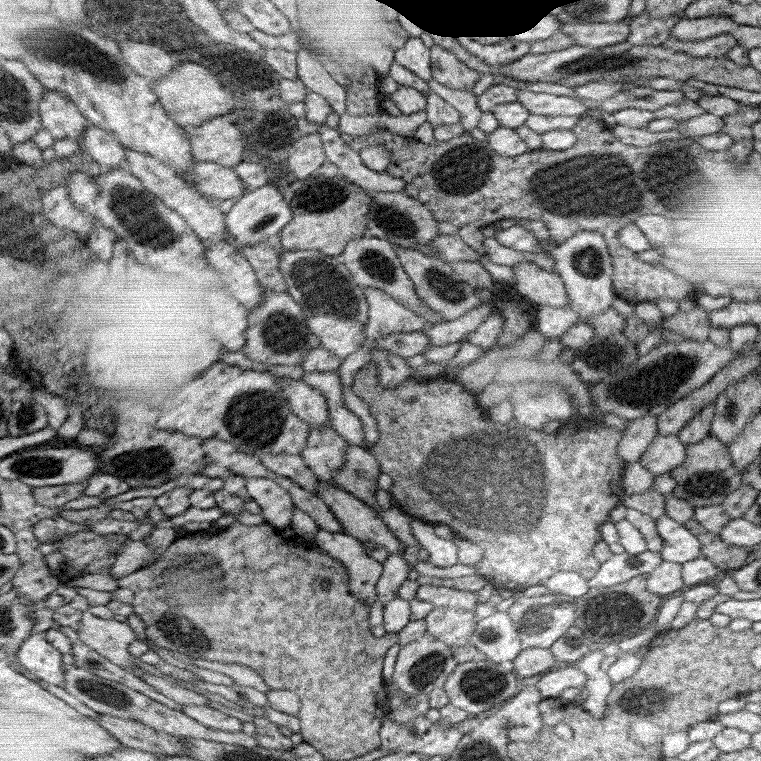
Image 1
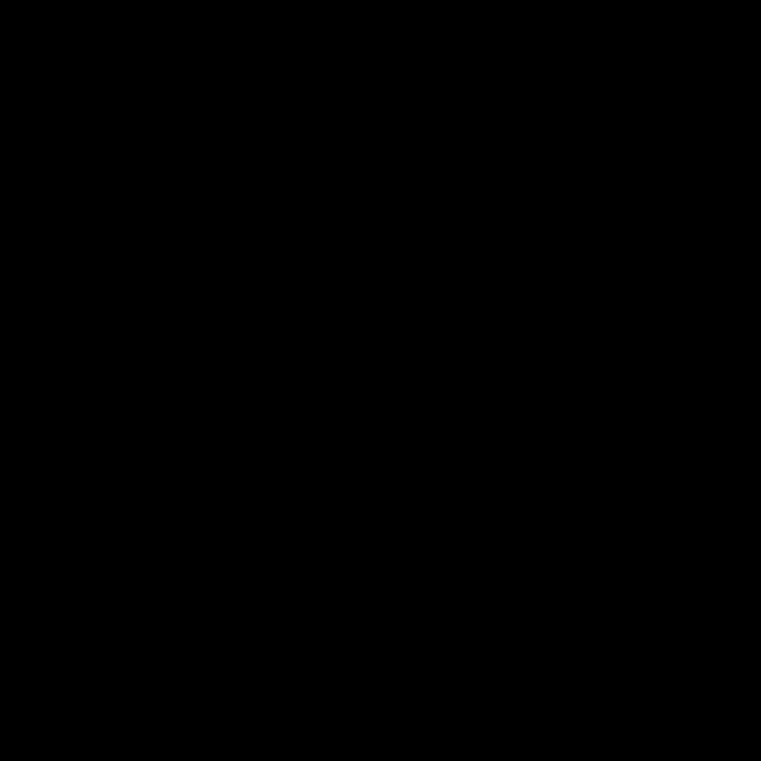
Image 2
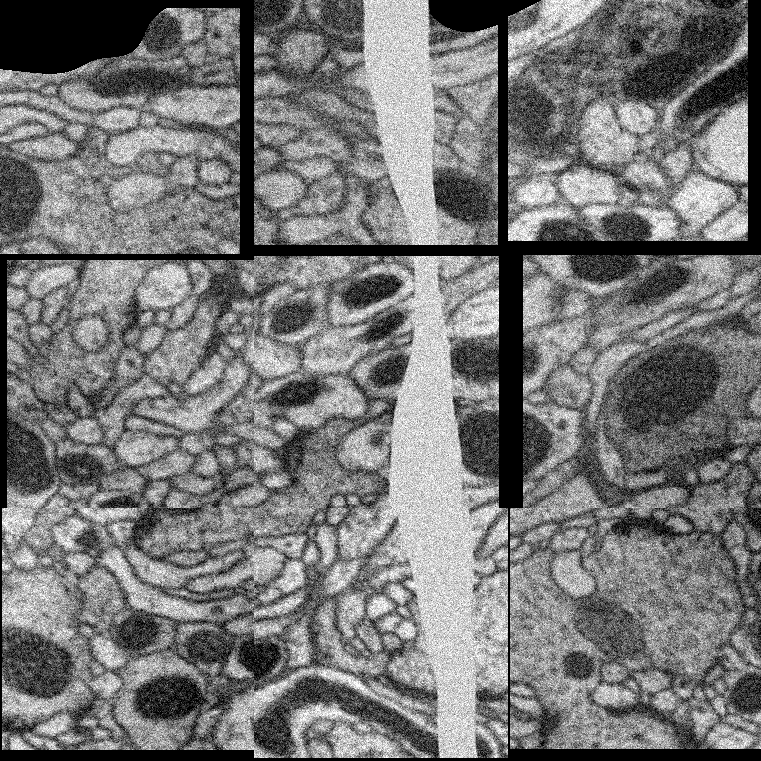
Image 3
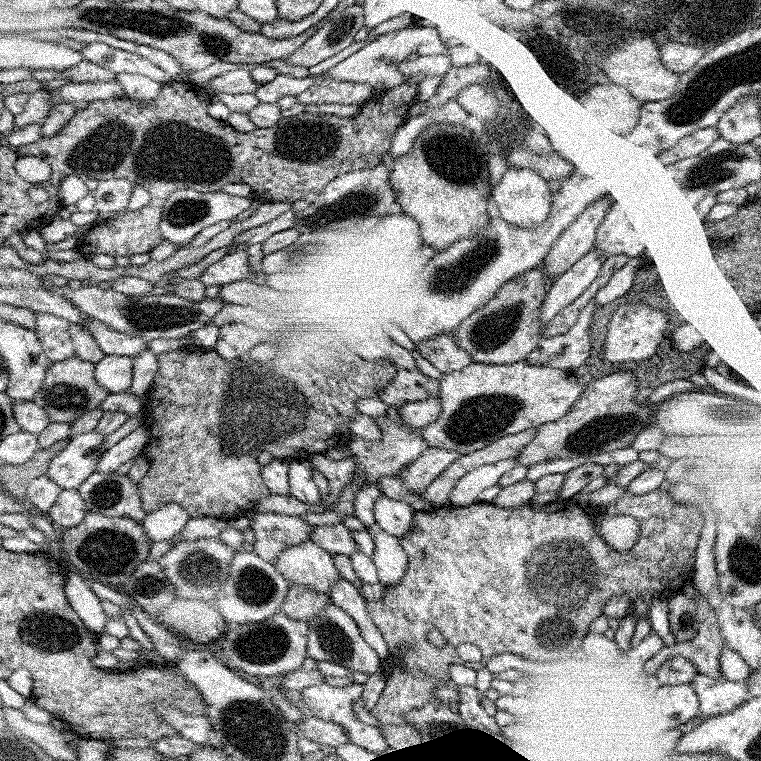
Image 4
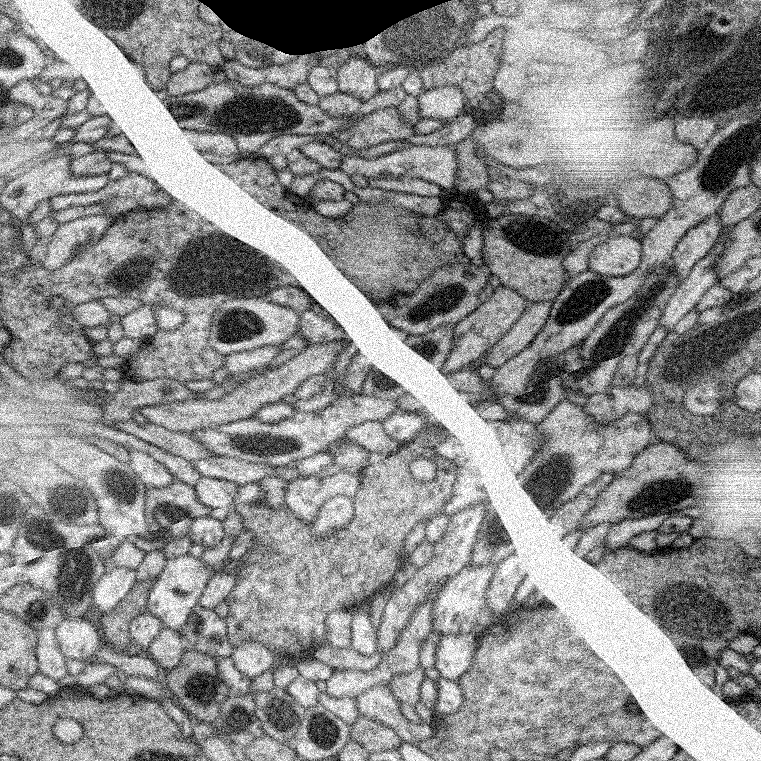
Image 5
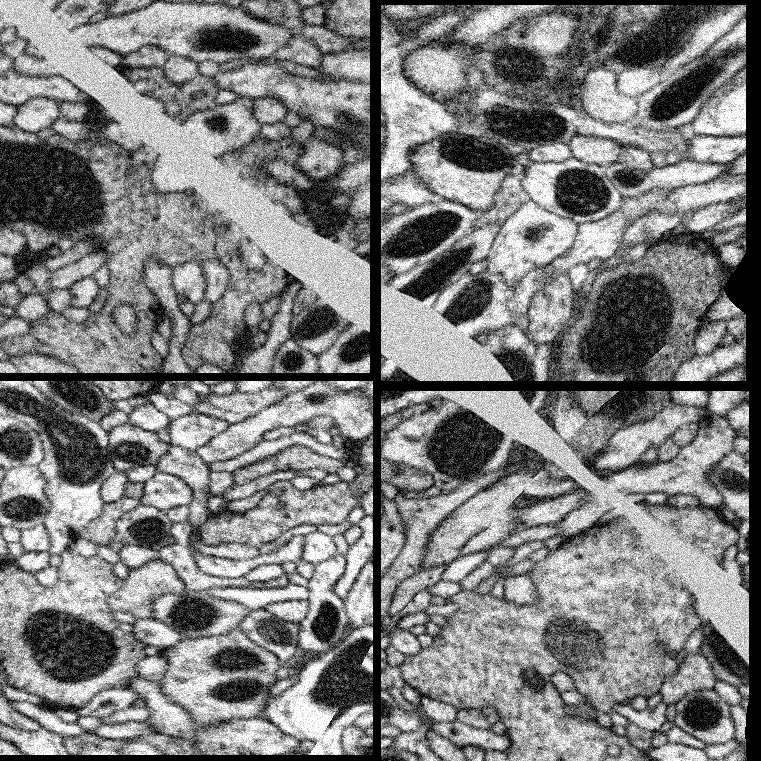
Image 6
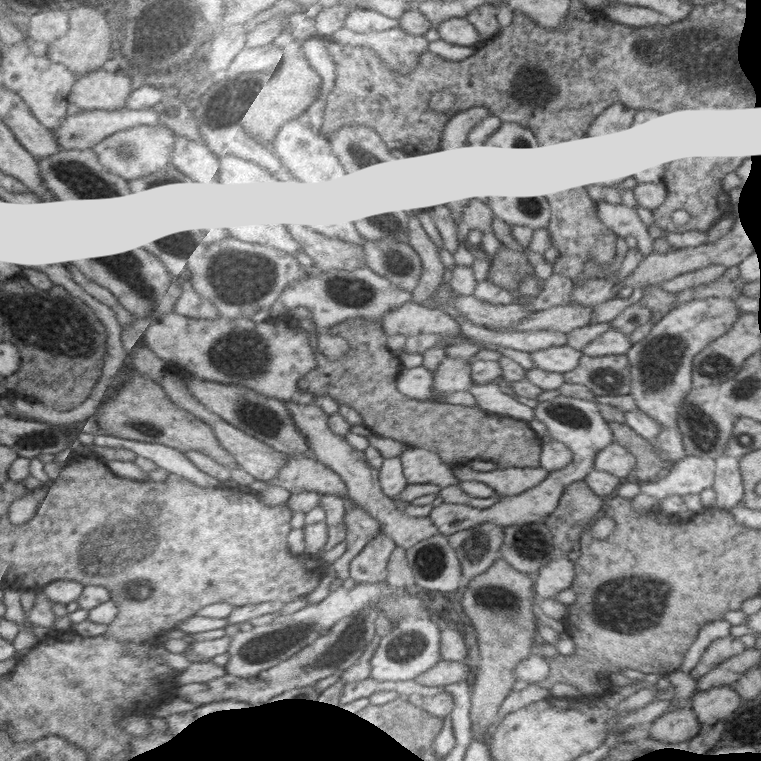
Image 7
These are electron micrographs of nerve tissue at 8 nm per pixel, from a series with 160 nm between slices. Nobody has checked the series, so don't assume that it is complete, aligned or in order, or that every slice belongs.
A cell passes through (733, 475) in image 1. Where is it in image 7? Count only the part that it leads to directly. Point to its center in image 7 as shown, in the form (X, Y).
(608, 375)

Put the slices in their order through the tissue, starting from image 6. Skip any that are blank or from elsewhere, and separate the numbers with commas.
6, 3, 7, 5, 4, 1

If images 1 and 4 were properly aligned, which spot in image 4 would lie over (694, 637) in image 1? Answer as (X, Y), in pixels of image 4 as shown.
(18, 566)

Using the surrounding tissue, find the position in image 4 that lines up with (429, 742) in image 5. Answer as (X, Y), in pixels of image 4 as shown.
(380, 609)

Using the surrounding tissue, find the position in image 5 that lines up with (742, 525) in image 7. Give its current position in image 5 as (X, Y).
(42, 705)

